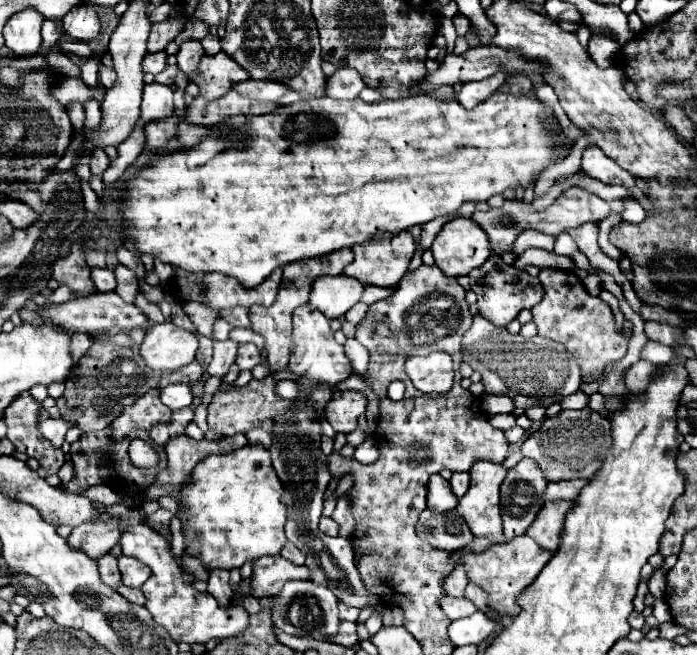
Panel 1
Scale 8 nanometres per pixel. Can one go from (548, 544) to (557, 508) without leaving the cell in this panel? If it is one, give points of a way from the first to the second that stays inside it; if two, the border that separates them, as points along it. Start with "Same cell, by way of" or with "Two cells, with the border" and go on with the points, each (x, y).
Same cell, by way of (550, 526)

